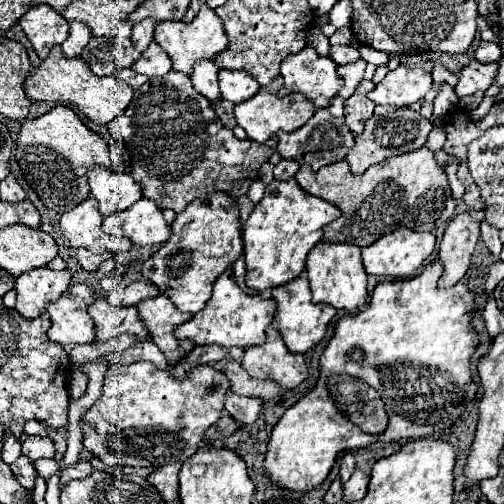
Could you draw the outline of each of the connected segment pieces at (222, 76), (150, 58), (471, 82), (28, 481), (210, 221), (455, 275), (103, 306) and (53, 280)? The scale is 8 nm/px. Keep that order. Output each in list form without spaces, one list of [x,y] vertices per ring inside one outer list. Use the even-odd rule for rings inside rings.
[[[220,70],[218,84],[222,98],[230,100],[232,104],[240,104],[260,90],[260,84],[242,70]]]
[[[150,42],[142,56],[132,64],[132,70],[146,76],[164,76],[172,70],[172,60],[156,42]]]
[[[478,60],[468,62],[460,72],[460,82],[456,84],[454,92],[458,98],[472,96],[476,92],[484,92],[496,74],[496,64],[480,64]]]
[[[20,456],[20,458],[10,466],[10,470],[14,472],[16,480],[18,480],[26,490],[32,490],[32,488],[34,488],[34,484],[36,484],[36,474],[38,474],[38,472],[36,472],[32,460],[28,460],[26,456]]]
[[[208,192],[192,200],[186,210],[176,214],[170,238],[142,262],[142,276],[166,294],[180,312],[196,314],[212,294],[214,280],[232,266],[242,252],[242,226],[236,200],[224,192]]]
[[[468,212],[458,214],[448,224],[438,250],[438,258],[444,266],[444,272],[438,280],[440,288],[454,286],[466,274],[478,236],[480,236],[480,222],[472,220]]]
[[[96,300],[88,308],[88,314],[94,320],[98,332],[94,344],[104,344],[118,334],[132,334],[138,338],[138,342],[144,342],[148,338],[148,332],[144,330],[144,324],[136,314],[136,306],[122,308],[122,306],[112,306],[108,300]]]
[[[36,268],[32,272],[22,274],[16,278],[16,310],[24,318],[36,318],[46,312],[46,304],[60,296],[70,286],[70,272],[68,270],[50,270],[50,268]]]

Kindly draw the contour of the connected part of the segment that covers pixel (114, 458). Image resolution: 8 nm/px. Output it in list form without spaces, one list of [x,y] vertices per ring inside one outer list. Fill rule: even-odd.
[[[152,362],[134,364],[110,364],[104,376],[104,388],[94,406],[82,416],[82,444],[106,466],[162,466],[188,460],[208,426],[218,422],[224,410],[224,396],[228,392],[228,380],[212,366],[194,366],[186,378],[176,380],[166,370],[158,370]]]

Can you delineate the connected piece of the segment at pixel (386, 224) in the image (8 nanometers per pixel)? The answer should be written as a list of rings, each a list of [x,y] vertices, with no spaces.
[[[420,148],[408,154],[392,156],[380,164],[370,166],[364,174],[354,176],[346,160],[322,166],[314,172],[308,164],[302,164],[294,176],[298,184],[312,196],[318,196],[336,208],[340,208],[342,216],[332,224],[324,226],[326,242],[350,242],[360,248],[370,246],[376,238],[390,234],[400,226],[408,226],[412,230],[436,230],[444,226],[452,212],[454,200],[450,196],[450,184],[446,172],[438,166],[434,152],[430,148]]]

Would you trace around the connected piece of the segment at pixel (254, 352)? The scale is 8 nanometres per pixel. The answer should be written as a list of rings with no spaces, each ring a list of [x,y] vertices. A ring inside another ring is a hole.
[[[268,326],[266,342],[262,346],[244,348],[240,364],[254,378],[272,378],[286,390],[296,388],[308,378],[304,356],[290,352],[274,326]]]

